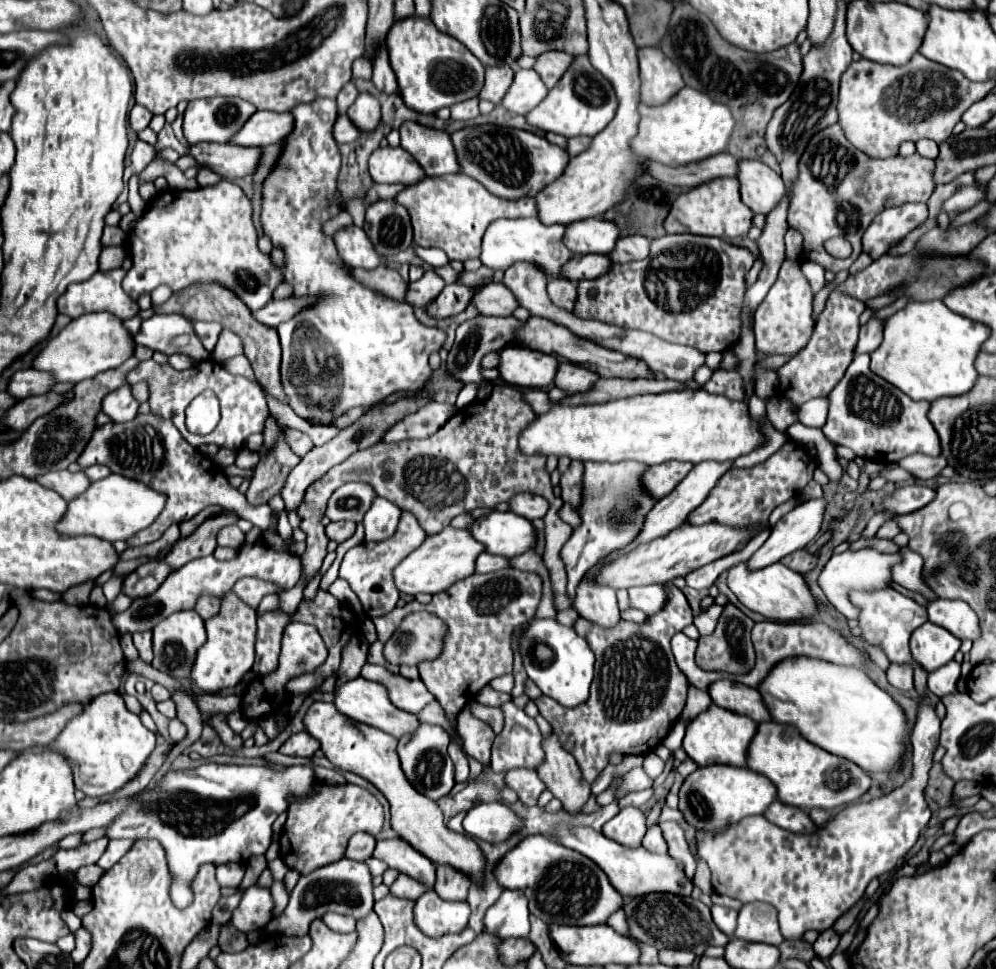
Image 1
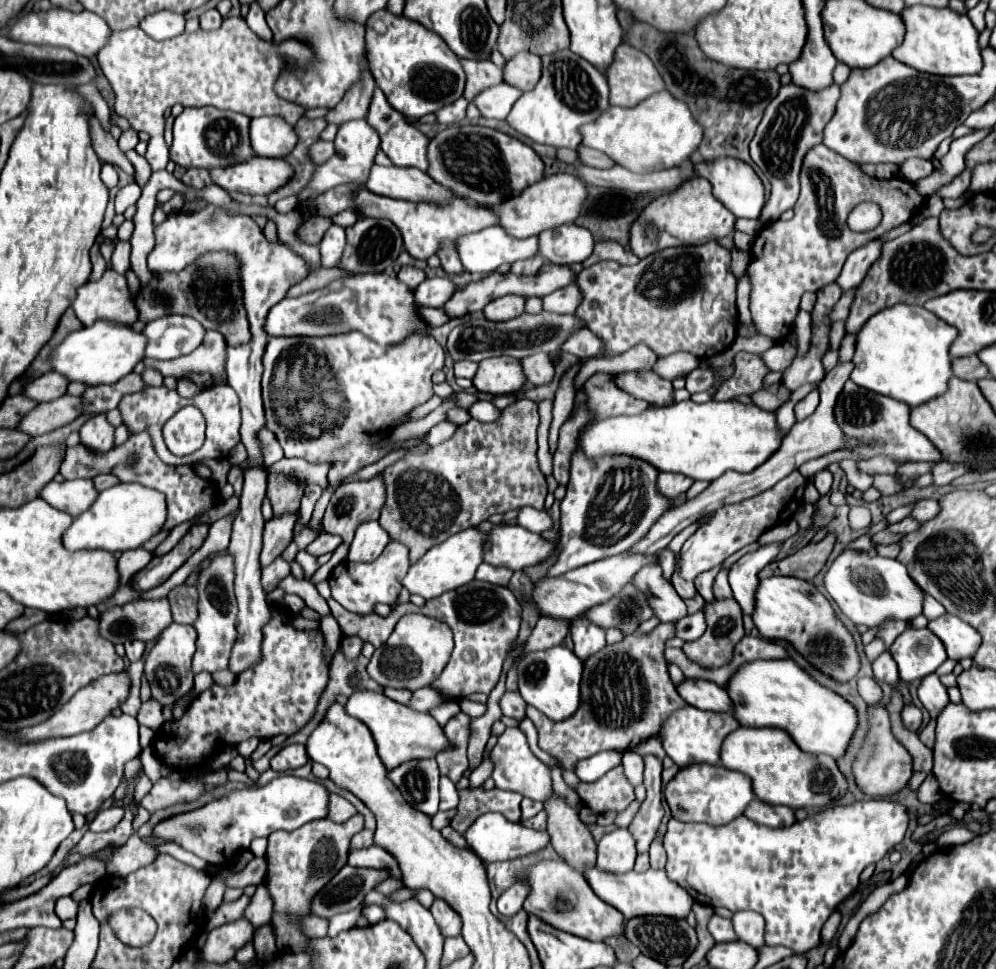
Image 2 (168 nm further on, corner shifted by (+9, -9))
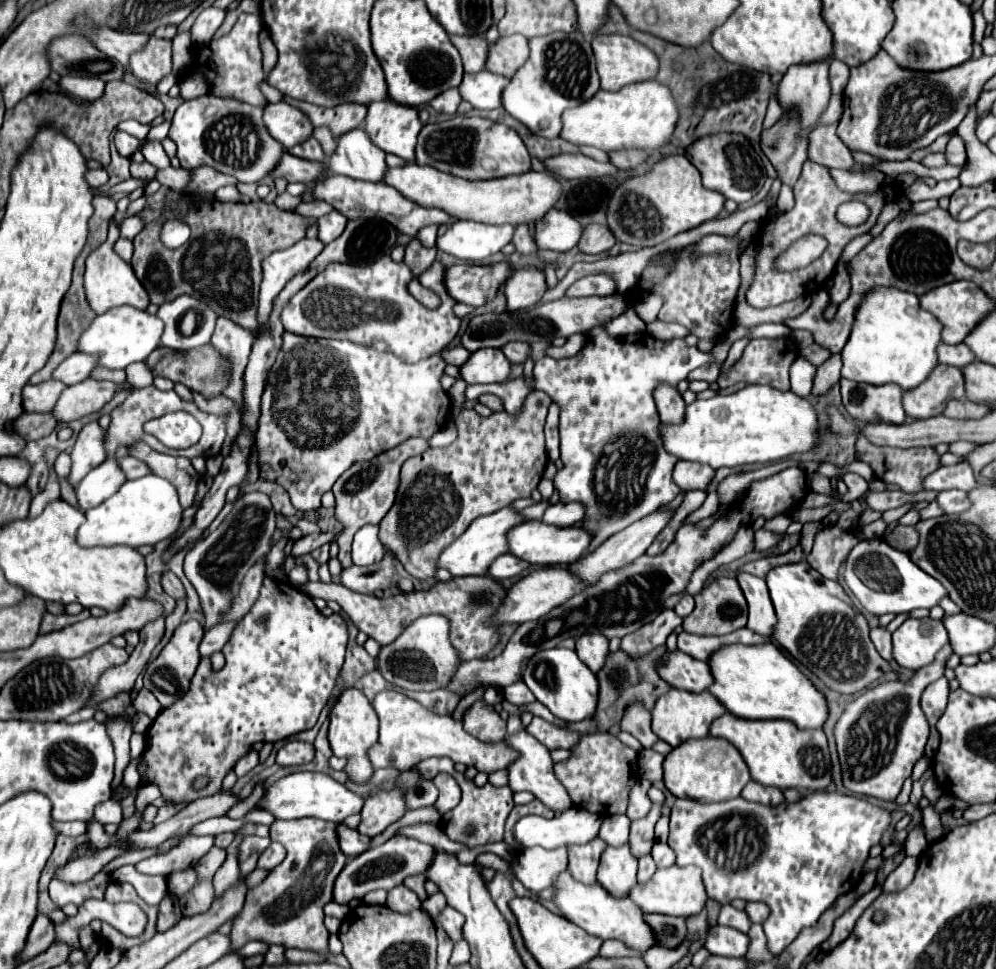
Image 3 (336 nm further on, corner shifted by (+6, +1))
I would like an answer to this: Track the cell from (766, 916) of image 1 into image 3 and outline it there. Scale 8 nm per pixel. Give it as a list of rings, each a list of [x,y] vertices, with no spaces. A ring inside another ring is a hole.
[[[747,903],[745,911],[749,913],[749,917],[751,917],[753,923],[763,923],[769,917],[769,913],[771,913],[767,909],[767,905],[763,905],[763,903]]]

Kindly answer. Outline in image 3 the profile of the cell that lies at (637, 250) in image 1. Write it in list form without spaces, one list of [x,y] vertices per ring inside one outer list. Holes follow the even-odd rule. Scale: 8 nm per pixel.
[[[585,225],[583,237],[579,239],[579,249],[583,253],[603,253],[615,245],[615,237],[607,229],[607,225]]]

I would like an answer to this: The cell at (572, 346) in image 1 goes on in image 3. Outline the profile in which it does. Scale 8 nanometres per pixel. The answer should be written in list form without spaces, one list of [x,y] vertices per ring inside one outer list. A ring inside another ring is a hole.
[[[659,385],[655,389],[655,403],[657,403],[657,411],[661,415],[661,423],[679,425],[679,421],[683,421],[685,401],[677,393],[675,387],[671,387],[671,385]]]

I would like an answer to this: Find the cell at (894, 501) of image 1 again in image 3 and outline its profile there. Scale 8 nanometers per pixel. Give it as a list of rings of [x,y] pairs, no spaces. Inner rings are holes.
[[[949,489],[949,491],[941,491],[939,497],[937,497],[941,509],[947,513],[947,515],[959,515],[959,513],[965,513],[969,507],[971,507],[971,501],[969,501],[969,495],[965,491],[959,491],[959,489]]]

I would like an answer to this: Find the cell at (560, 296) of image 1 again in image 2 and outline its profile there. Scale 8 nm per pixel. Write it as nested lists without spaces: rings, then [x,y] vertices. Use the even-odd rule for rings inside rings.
[[[570,285],[570,287],[564,287],[564,289],[558,289],[550,295],[544,295],[542,297],[542,307],[544,311],[552,311],[552,313],[574,313],[576,307],[580,305],[582,301],[582,293],[576,285]]]

